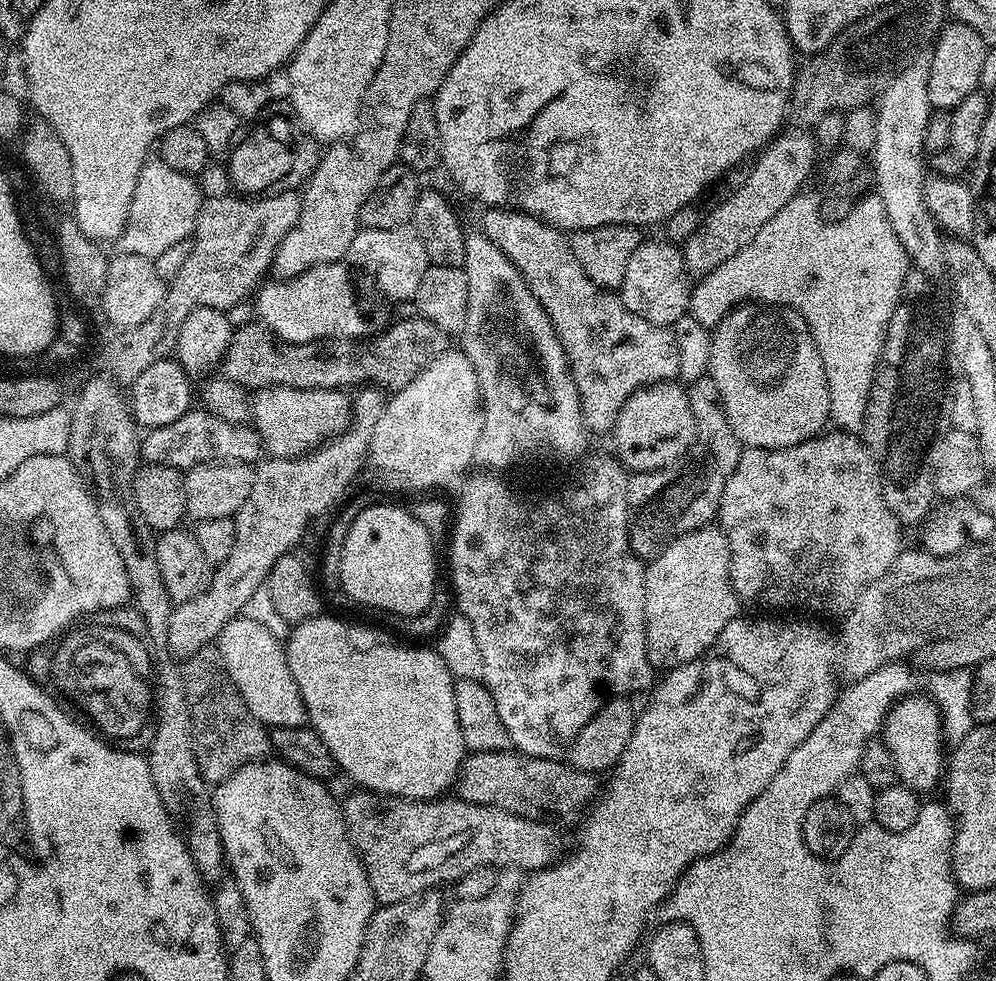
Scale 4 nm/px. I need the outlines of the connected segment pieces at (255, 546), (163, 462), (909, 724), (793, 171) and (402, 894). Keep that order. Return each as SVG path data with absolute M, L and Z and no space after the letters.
M364 386L357 392L360 393L351 397L352 422L346 431L302 456L268 458L255 469L250 495L232 517L234 550L230 550L230 558L213 571L210 586L198 598L190 598L172 609L168 651L173 657L186 658L213 643L220 631L243 613L246 602L254 598L259 588L265 587L274 562L295 549L292 547L303 538L308 523L322 515L351 486L360 467L365 467L371 429L384 413L386 396L375 386Z
M200 406L182 414L178 422L170 422L170 426L145 431L140 440L140 454L147 463L181 470L196 464L255 465L261 459L260 452L262 456L260 434L251 423L231 424Z
M913 694L897 700L888 712L882 729L885 746L894 754L894 766L899 783L925 794L936 783L941 783L946 772L946 737L940 707L927 695Z
M786 132L777 135L758 155L748 176L739 187L729 193L706 218L698 230L682 246L684 267L696 278L703 278L722 262L734 257L754 240L758 231L770 222L787 202L801 193L801 188L812 172L816 158L815 139L808 133Z
M352 791L356 792L342 800L344 824L357 854L360 855L377 905L402 902L402 898L411 898L413 894L422 894L431 888L439 889L444 886L440 884L451 885L460 880L462 874L470 874L470 870L483 864L535 870L555 864L562 856L560 836L552 829L555 827L551 823L527 820L525 816L518 816L504 808L471 804L459 798L403 800L400 796L383 796L381 792Z

